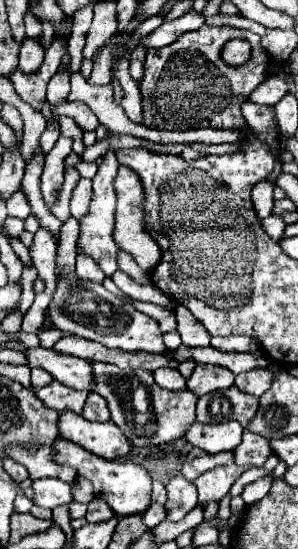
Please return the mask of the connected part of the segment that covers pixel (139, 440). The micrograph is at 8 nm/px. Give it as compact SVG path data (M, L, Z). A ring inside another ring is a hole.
M92 363L92 369L96 377L94 391L108 401L112 423L120 427L120 431L130 439L132 447L148 447L176 441L184 437L188 427L194 423L198 397L192 391L164 391L156 387L152 373L142 369L120 369L106 363Z

